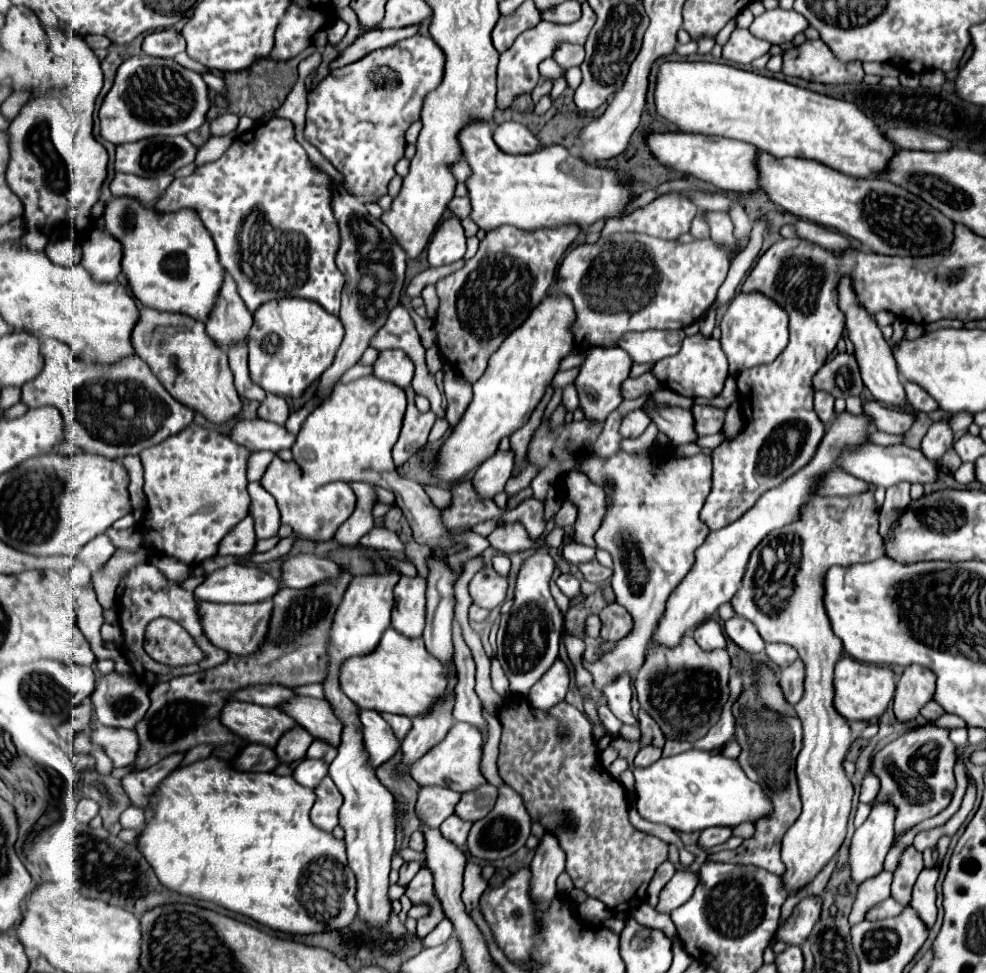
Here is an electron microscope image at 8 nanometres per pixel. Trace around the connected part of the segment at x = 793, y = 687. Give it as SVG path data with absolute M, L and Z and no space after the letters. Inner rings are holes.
M796 660L794 664L782 670L780 686L784 688L784 696L792 706L800 702L804 694L804 662L802 660Z

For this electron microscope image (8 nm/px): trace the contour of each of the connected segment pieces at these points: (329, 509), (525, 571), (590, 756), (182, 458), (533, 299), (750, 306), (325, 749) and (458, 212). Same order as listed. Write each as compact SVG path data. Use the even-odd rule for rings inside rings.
M274 458L270 462L270 466L268 466L268 470L264 472L260 484L276 498L278 508L282 512L282 524L292 526L292 530L298 532L304 540L328 542L328 540L332 540L332 536L338 530L338 526L344 520L348 520L348 516L354 512L356 494L354 494L354 490L348 484L340 482L340 484L328 484L328 486L324 486L320 490L320 498L306 500L306 496L298 494L300 480L302 480L302 472L300 472L300 468L298 468L296 462L284 462L280 458Z
M540 548L530 556L518 574L514 590L514 606L510 616L502 618L498 628L498 650L496 658L502 664L508 680L510 692L528 696L530 688L548 672L548 668L558 658L560 644L560 610L556 608L548 582L554 572L554 560L548 556L548 548Z
M508 696L498 716L502 722L498 772L502 780L524 798L532 820L542 822L546 830L556 834L562 850L566 852L566 872L570 874L574 886L604 902L614 914L634 912L646 902L650 880L654 878L656 868L668 860L670 844L656 836L644 834L630 824L624 796L626 790L600 764L600 756L590 734L590 720L566 702L560 702L560 706L554 706L548 712L540 712L532 708L528 700L520 700L520 696ZM562 728L568 730L568 738L558 740L558 732Z
M190 424L176 436L140 452L148 498L148 514L140 524L142 546L152 546L188 566L216 556L220 540L248 516L248 456L244 446L198 424Z
M516 226L494 228L480 242L476 256L466 260L464 268L438 280L440 306L434 320L438 348L462 376L476 382L504 338L524 324L530 312L546 298L558 260L578 232L580 228L540 228L540 232L526 232Z
M740 292L730 304L720 322L722 350L730 362L730 374L738 376L742 370L772 362L788 344L788 312L762 292Z
M314 740L312 746L308 748L308 758L320 758L330 764L336 758L336 752L338 752L338 748L328 744L326 740Z
M464 196L464 198L454 198L450 204L448 204L448 208L452 210L452 214L456 216L456 218L468 218L470 216L470 212L472 212L472 206L470 206L470 198L468 196Z

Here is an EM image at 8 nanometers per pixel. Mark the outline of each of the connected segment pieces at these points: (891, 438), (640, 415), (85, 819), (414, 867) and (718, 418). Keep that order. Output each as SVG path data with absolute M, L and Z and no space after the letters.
M874 432L872 434L872 442L880 444L880 446L894 446L894 444L902 444L904 442L904 434L896 436L896 434L886 434L886 432Z
M634 410L634 412L630 412L630 414L622 420L620 432L622 432L626 438L638 438L648 426L650 426L650 418L648 418L642 410Z
M80 798L78 800L78 812L76 812L76 818L82 822L82 824L88 824L94 816L98 814L98 804L90 798Z
M406 862L406 864L400 868L400 880L398 880L398 884L400 884L400 886L408 886L410 880L416 876L416 872L418 872L420 868L422 868L420 862Z
M692 406L690 408L694 416L694 432L696 436L708 436L718 434L724 422L724 410L714 406Z

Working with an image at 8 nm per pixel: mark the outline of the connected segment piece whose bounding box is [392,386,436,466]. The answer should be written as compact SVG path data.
M412 386L404 388L406 390L406 398L408 398L408 408L406 408L406 416L404 416L404 424L402 424L402 432L398 442L394 444L394 464L402 466L404 462L408 462L410 456L414 456L428 440L430 428L436 422L436 414L434 412L418 412L414 406L414 398L416 392Z

